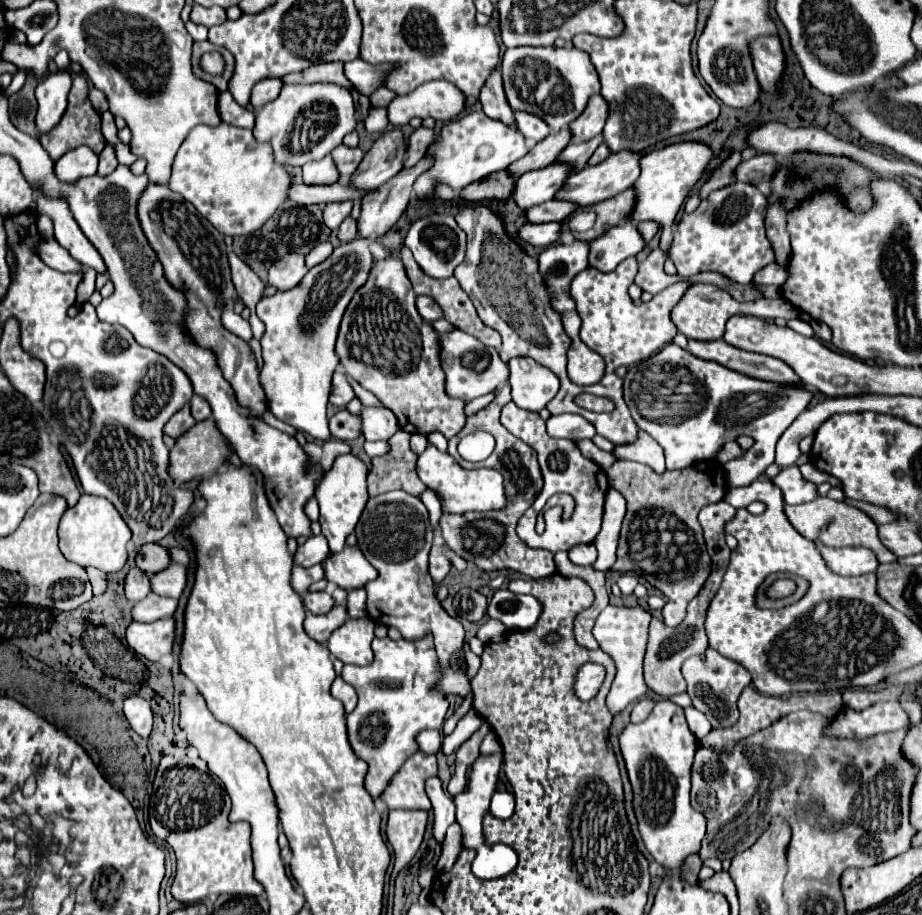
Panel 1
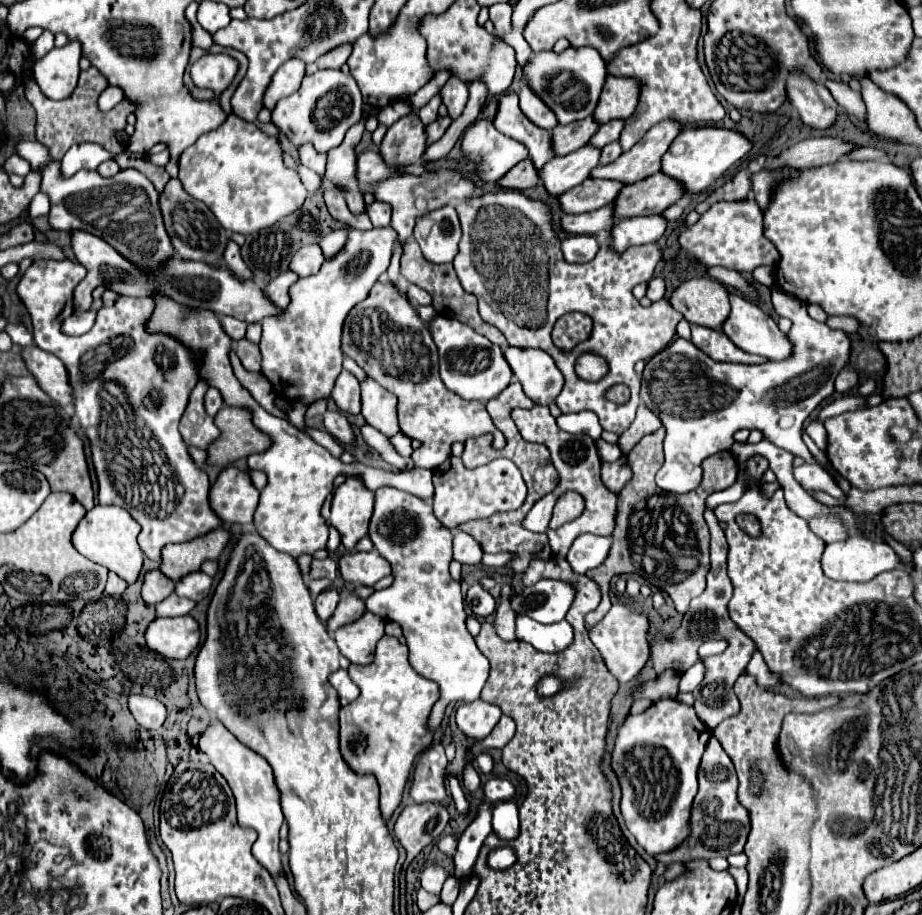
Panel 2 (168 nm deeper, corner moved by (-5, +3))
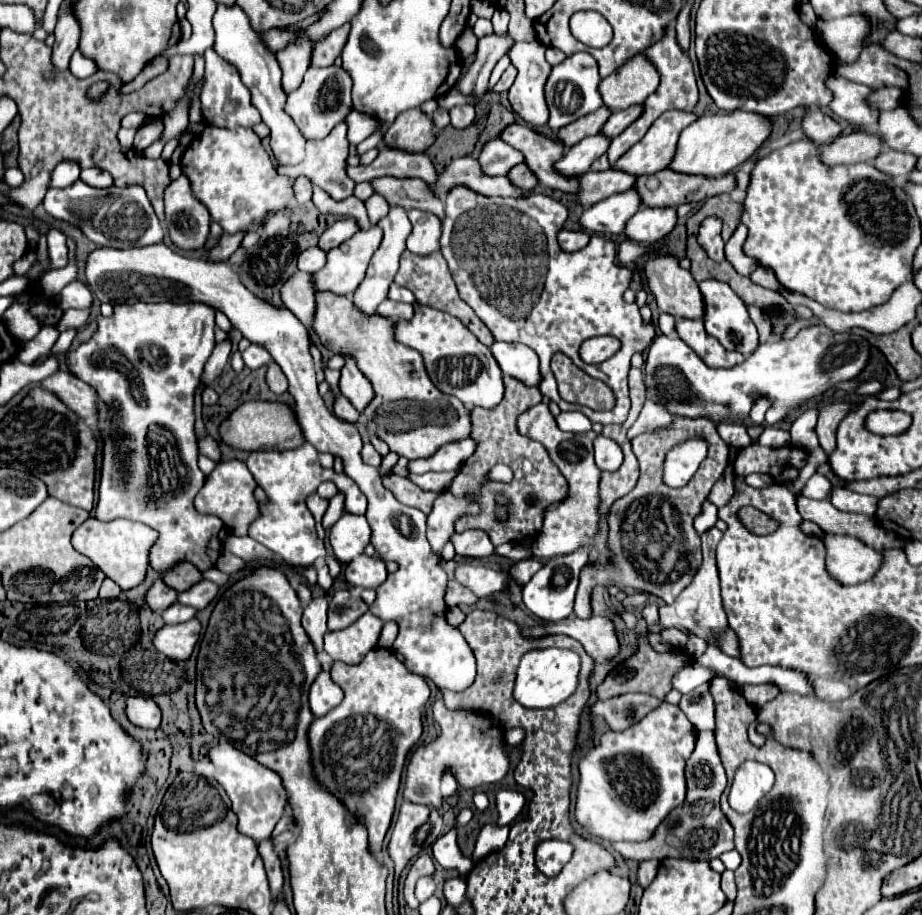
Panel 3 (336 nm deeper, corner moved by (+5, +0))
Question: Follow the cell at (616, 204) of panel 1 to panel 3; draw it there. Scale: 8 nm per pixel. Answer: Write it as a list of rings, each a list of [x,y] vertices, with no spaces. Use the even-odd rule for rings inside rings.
[[[667,168],[639,176],[635,188],[647,206],[679,206],[685,202],[703,202],[725,192],[729,194],[735,188],[735,176],[725,174],[719,178],[699,178]]]

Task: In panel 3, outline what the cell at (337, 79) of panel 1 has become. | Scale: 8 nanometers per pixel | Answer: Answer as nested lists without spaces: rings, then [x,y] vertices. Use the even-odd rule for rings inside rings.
[[[349,24],[327,34],[327,38],[323,38],[323,42],[319,42],[319,46],[313,48],[311,66],[331,66],[335,58],[341,54],[347,42],[347,36],[349,36]]]

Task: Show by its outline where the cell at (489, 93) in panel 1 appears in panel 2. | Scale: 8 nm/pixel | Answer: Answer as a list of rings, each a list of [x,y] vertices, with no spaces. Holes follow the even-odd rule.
[[[507,91],[505,95],[499,97],[499,109],[493,119],[493,125],[507,137],[521,141],[529,149],[529,157],[537,169],[541,169],[549,159],[553,159],[551,133],[535,127],[521,113],[519,103],[517,103],[517,93]]]

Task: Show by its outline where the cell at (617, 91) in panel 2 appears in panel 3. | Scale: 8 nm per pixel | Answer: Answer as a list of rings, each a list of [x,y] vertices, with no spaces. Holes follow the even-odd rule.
[[[635,54],[627,64],[603,78],[599,90],[609,110],[625,110],[633,104],[643,104],[659,82],[661,78],[653,62],[645,54]]]

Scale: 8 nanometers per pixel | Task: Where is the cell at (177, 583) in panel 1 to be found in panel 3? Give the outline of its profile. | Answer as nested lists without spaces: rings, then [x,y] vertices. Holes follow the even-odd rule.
[[[201,580],[193,588],[181,592],[179,594],[179,602],[187,604],[187,606],[193,606],[197,610],[203,610],[203,608],[207,608],[217,598],[217,594],[219,594],[219,586],[215,582]]]

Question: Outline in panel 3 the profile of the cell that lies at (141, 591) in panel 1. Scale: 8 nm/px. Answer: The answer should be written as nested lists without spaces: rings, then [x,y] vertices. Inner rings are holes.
[[[157,580],[147,592],[147,604],[151,606],[151,610],[157,610],[157,612],[165,610],[175,600],[177,600],[177,592],[171,590],[163,580]]]

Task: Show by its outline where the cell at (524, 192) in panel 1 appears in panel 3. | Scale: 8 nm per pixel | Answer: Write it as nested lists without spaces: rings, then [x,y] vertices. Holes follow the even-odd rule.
[[[605,134],[589,136],[589,138],[581,140],[579,144],[571,146],[565,152],[565,156],[555,164],[555,168],[557,168],[557,172],[563,172],[565,176],[585,174],[585,172],[589,172],[591,162],[607,152],[609,144],[611,144],[611,138]]]

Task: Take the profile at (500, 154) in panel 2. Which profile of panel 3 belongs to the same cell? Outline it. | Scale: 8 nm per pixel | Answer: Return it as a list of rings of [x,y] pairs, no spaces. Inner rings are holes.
[[[491,140],[479,154],[481,168],[489,176],[507,174],[513,166],[521,164],[523,160],[525,160],[523,154],[503,140]]]

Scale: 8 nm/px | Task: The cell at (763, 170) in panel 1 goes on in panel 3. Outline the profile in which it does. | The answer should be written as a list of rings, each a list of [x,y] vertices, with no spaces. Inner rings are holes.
[[[851,132],[847,136],[839,136],[829,146],[821,146],[821,160],[829,166],[833,164],[857,164],[873,160],[883,150],[883,138],[867,132]]]

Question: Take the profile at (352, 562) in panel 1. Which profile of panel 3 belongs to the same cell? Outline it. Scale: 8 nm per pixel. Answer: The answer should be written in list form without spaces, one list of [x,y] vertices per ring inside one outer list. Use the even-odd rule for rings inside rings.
[[[361,554],[359,558],[347,564],[345,578],[351,586],[376,589],[387,580],[387,568],[381,558],[371,558],[367,554]]]

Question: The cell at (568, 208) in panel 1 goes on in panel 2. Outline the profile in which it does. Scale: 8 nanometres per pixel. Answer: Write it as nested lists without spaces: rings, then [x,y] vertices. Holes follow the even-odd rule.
[[[585,179],[581,185],[565,191],[559,197],[559,205],[563,213],[589,213],[609,205],[623,185],[607,179]]]

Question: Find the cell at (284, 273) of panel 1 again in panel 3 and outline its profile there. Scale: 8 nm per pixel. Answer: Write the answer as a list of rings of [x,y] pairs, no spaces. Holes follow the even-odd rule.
[[[307,248],[303,250],[303,254],[299,254],[299,260],[297,260],[297,266],[299,270],[303,272],[319,272],[327,262],[327,254],[321,250],[321,248]]]

